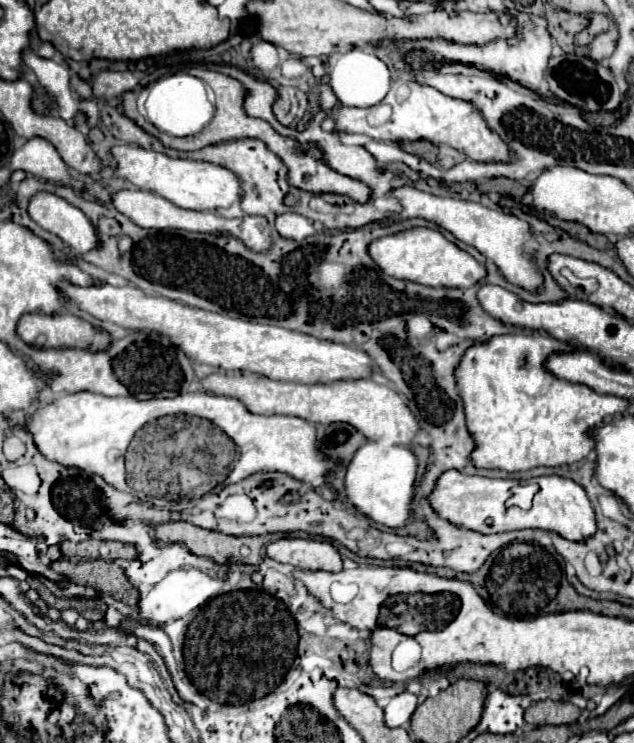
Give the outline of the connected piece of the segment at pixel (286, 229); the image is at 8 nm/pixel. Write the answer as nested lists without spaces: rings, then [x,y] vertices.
[[[277,214],[275,218],[275,228],[281,236],[293,238],[293,240],[305,240],[309,236],[309,220],[301,214]]]

